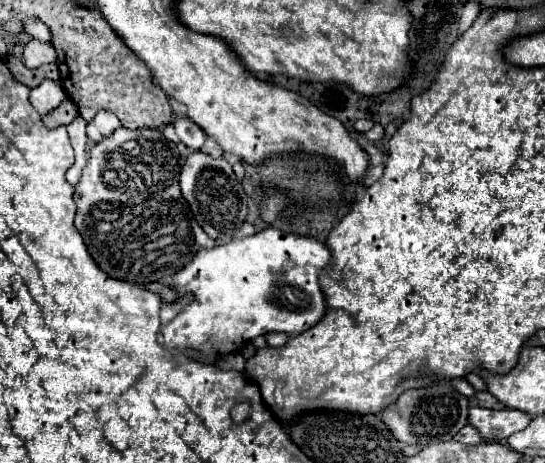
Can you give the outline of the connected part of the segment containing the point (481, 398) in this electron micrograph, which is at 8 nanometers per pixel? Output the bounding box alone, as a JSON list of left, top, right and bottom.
[470,392,504,410]

